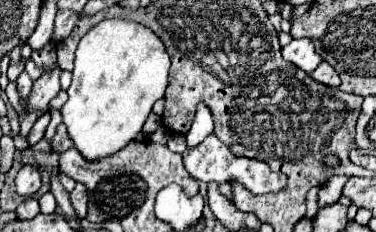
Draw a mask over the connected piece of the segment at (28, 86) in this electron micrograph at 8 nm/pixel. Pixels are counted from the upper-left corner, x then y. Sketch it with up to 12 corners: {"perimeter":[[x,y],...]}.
{"perimeter":[[24,70],[17,80],[23,104],[31,92],[33,81]]}

